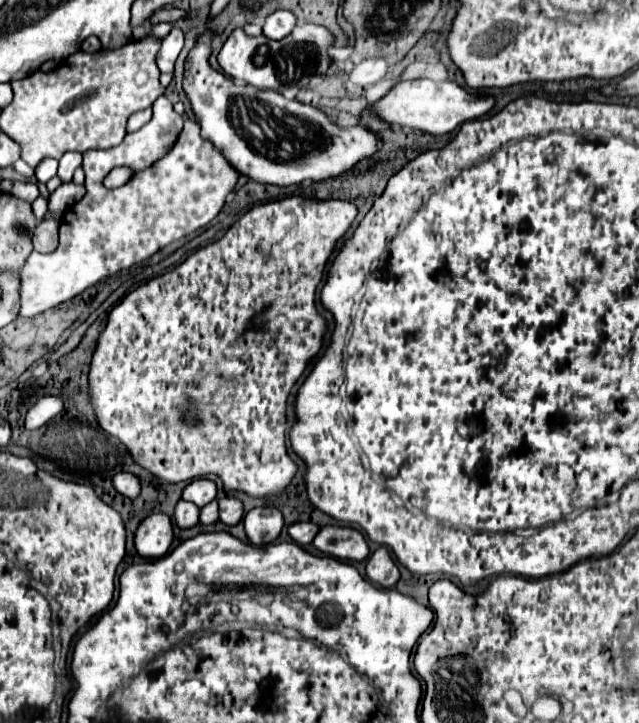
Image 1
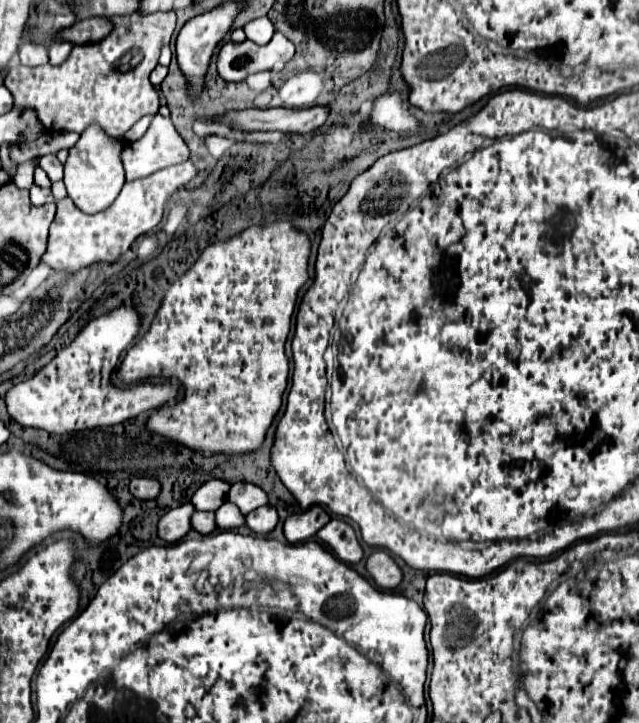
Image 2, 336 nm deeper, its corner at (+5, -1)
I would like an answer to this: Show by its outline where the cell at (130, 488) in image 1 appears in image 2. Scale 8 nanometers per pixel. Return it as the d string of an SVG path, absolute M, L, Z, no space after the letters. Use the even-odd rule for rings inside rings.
M134 478L128 488L130 494L138 500L150 500L160 494L160 482L154 478Z

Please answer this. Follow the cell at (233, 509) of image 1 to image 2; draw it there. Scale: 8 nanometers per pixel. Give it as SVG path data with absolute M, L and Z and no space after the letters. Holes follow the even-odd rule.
M238 482L238 484L232 484L230 492L228 492L228 500L232 504L236 504L240 508L240 512L246 516L248 512L256 510L258 506L264 506L268 504L268 496L262 488L254 486L254 484L248 484L248 482Z

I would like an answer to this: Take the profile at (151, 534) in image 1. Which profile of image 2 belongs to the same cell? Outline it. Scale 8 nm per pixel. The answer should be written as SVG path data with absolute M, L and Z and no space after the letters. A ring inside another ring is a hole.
M182 504L170 512L166 512L160 522L158 522L158 536L164 542L178 542L186 536L186 532L190 530L190 516L194 512L194 506Z

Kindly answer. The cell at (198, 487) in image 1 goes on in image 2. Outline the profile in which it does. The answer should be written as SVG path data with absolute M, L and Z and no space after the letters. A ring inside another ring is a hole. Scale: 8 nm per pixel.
M208 480L204 482L192 496L192 504L196 510L216 510L226 502L226 494L230 484L224 480Z

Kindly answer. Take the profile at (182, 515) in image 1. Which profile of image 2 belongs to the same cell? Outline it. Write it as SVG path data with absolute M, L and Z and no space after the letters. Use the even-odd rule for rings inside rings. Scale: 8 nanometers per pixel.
M194 510L192 514L192 528L200 534L210 534L216 530L216 524L214 524L214 512L200 512L200 510Z

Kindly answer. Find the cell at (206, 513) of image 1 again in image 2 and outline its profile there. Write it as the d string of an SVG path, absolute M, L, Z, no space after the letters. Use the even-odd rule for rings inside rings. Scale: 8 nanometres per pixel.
M224 502L216 510L216 526L220 530L234 530L234 528L238 528L242 524L244 524L244 516L242 516L242 512L234 504Z

